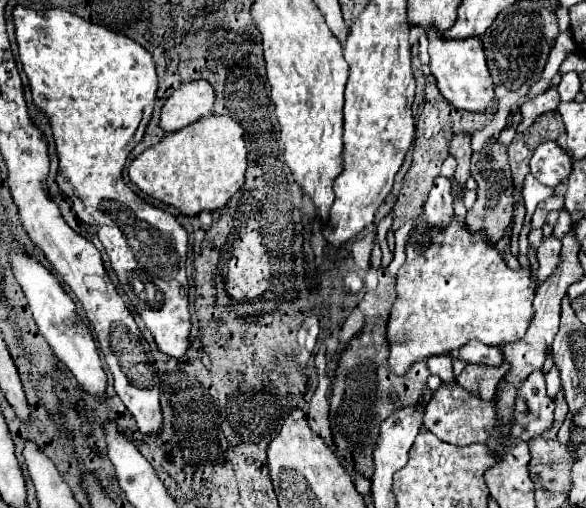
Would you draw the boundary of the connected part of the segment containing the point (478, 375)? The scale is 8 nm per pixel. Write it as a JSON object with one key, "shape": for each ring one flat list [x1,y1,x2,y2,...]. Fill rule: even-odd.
{"shape":[[506,363,500,367,482,367,482,365,468,365,460,377,456,377,458,385,466,391,478,395,482,401,488,401,490,395,494,395,496,383,502,377,502,373,508,369]]}

